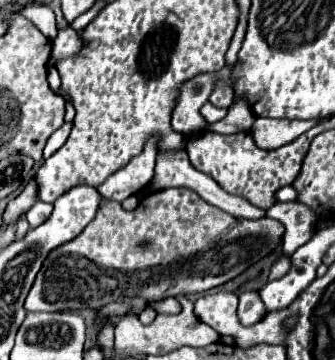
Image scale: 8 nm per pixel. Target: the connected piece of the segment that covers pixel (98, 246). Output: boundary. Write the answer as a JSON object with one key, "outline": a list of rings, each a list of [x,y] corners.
{"outline":[[[179,187],[161,189],[161,191],[157,191],[157,193],[147,193],[147,195],[141,199],[139,207],[137,207],[135,211],[131,211],[131,213],[125,211],[125,209],[121,207],[121,203],[117,203],[117,201],[103,201],[101,207],[97,209],[97,215],[95,215],[93,223],[89,223],[89,225],[83,229],[83,233],[81,233],[79,237],[75,237],[69,245],[57,247],[57,249],[51,251],[51,255],[45,259],[45,263],[43,263],[41,271],[37,273],[37,279],[35,279],[31,291],[29,291],[27,299],[25,299],[25,311],[67,311],[67,309],[77,311],[77,309],[99,309],[99,307],[105,307],[105,305],[111,303],[111,301],[123,301],[123,299],[127,299],[127,297],[143,297],[145,301],[153,301],[153,299],[159,301],[159,299],[175,297],[175,295],[179,295],[179,293],[183,293],[183,295],[205,293],[205,291],[209,291],[209,289],[213,289],[213,287],[219,287],[219,285],[223,285],[223,283],[235,279],[237,275],[241,275],[247,267],[255,265],[257,261],[261,261],[261,259],[273,255],[273,253],[279,249],[279,245],[281,245],[281,241],[283,241],[283,235],[285,235],[285,227],[283,227],[279,221],[275,221],[275,219],[269,219],[269,217],[263,217],[263,219],[257,219],[257,221],[237,219],[237,217],[233,217],[233,215],[229,215],[229,213],[225,213],[225,211],[219,211],[217,207],[205,203],[195,191],[179,189]]]}

